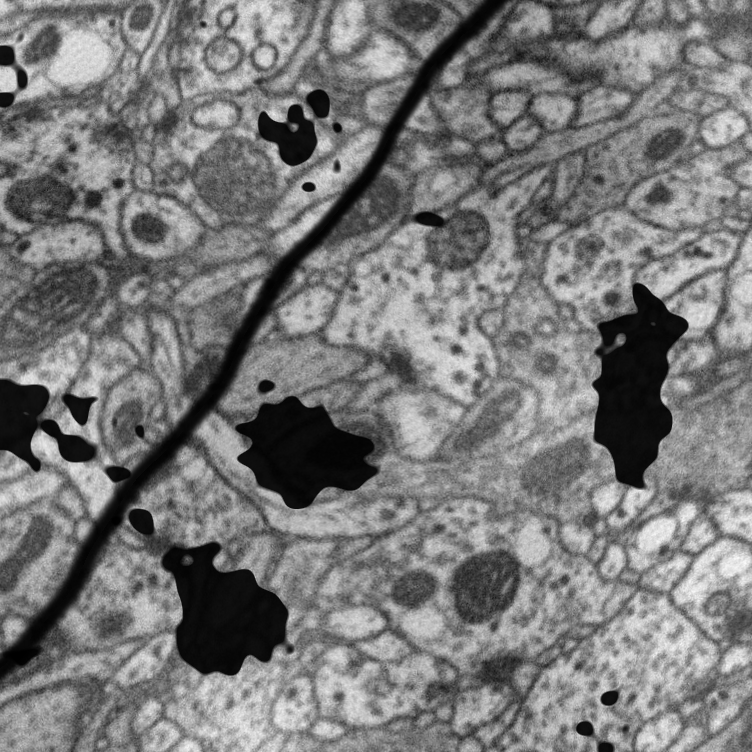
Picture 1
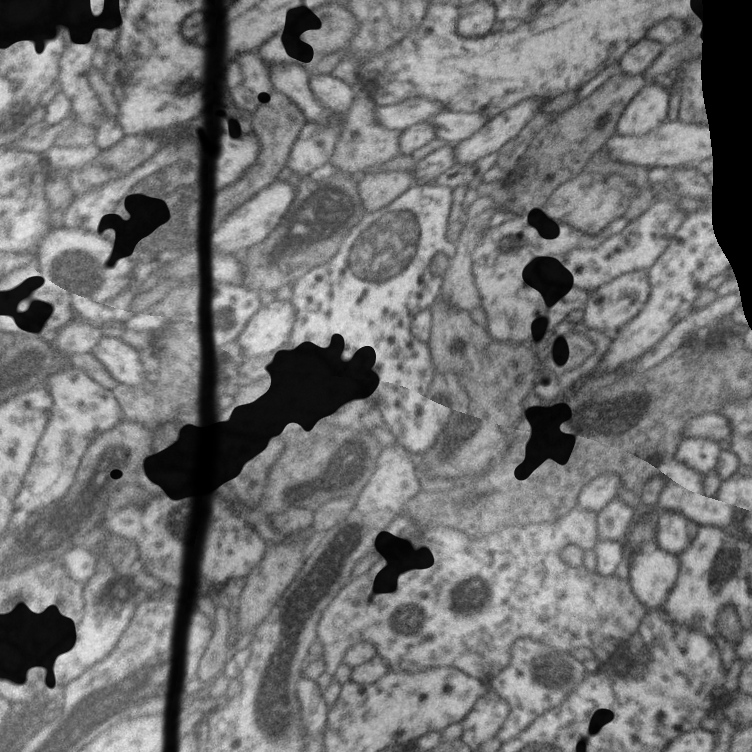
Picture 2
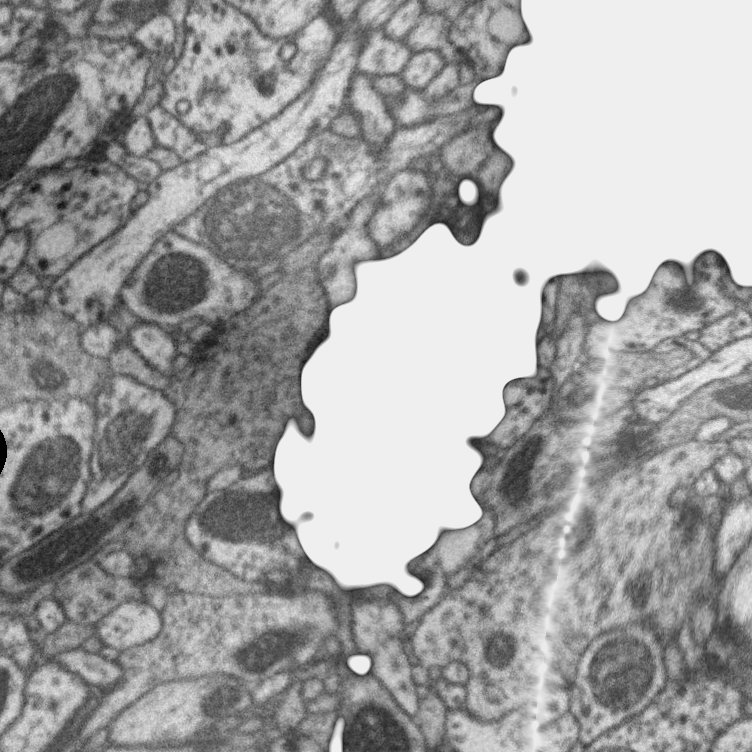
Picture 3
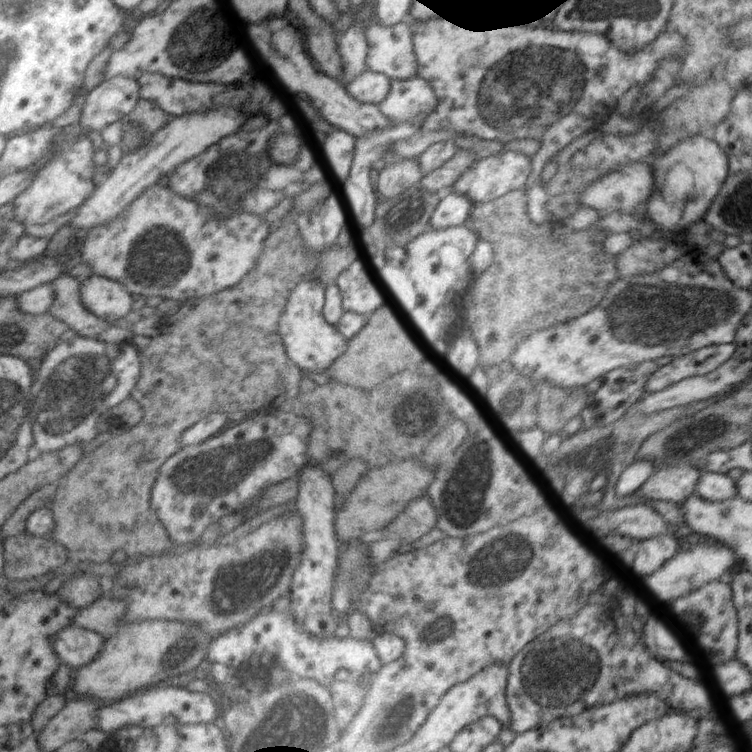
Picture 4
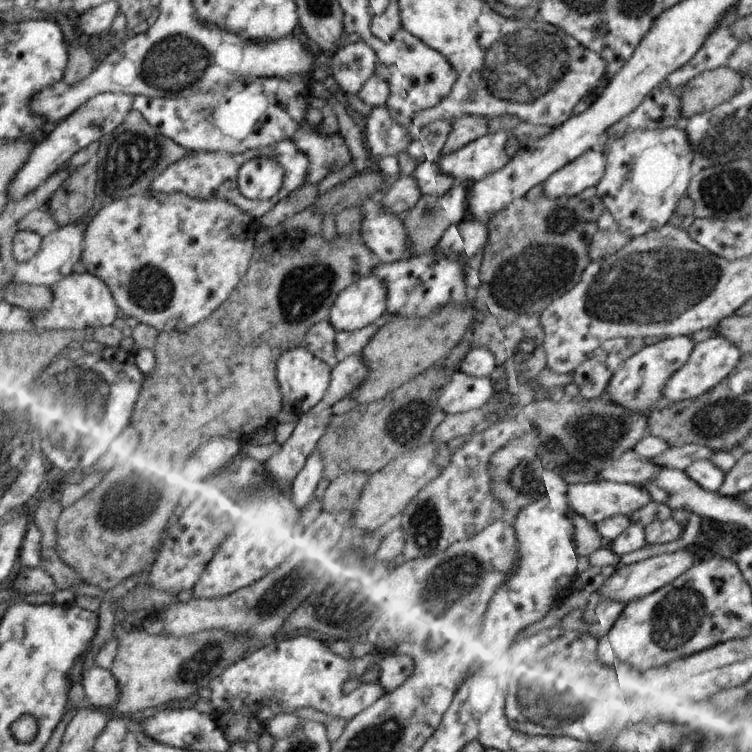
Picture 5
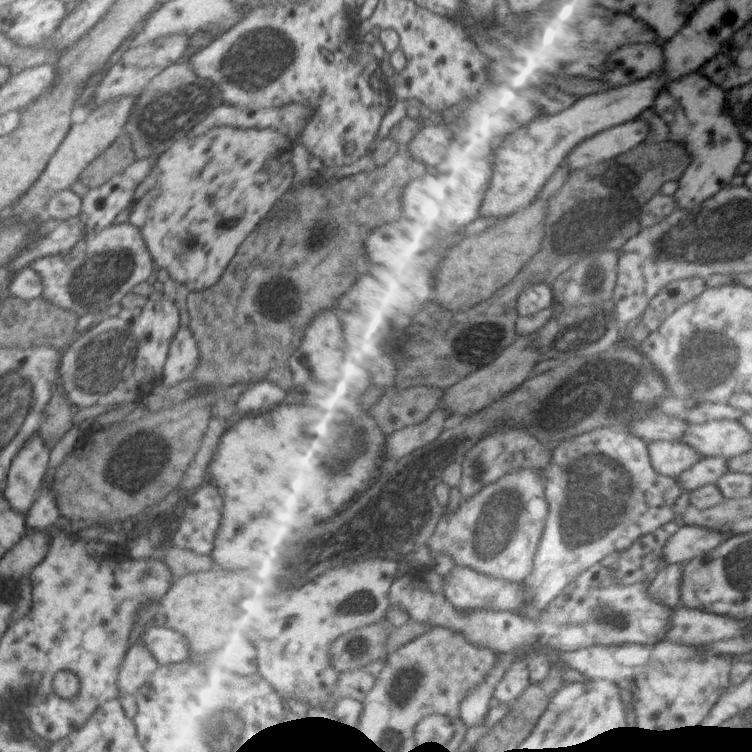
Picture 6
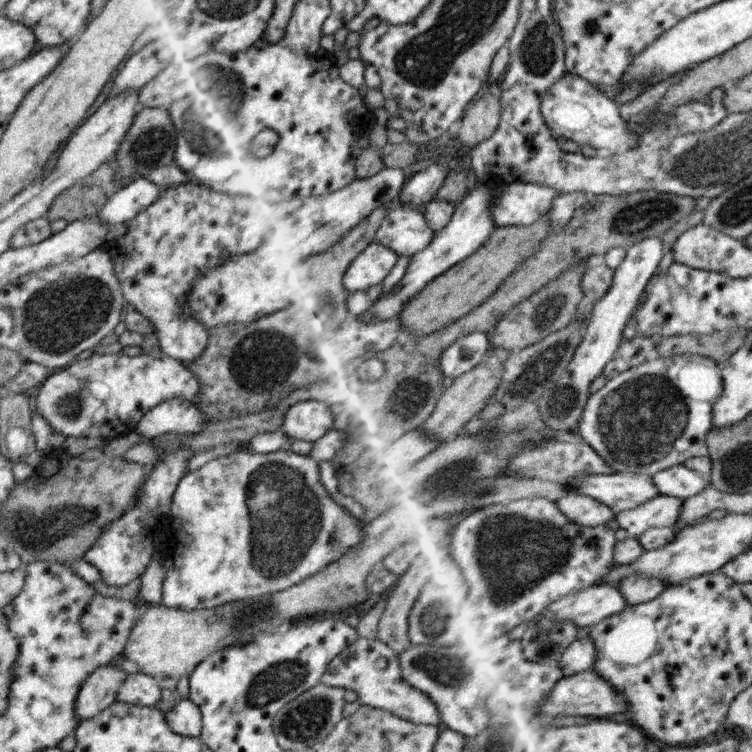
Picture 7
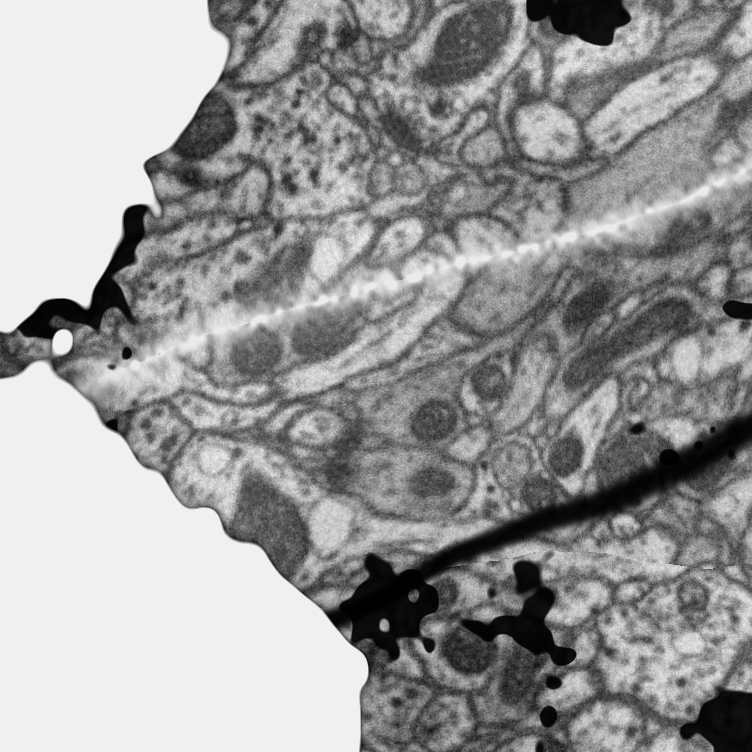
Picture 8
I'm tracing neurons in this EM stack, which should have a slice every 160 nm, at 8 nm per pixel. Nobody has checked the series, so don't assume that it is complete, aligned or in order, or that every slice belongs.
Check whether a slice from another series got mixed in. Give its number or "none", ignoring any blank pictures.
none

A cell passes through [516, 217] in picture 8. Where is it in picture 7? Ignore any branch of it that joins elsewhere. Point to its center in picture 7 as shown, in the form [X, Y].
[697, 165]

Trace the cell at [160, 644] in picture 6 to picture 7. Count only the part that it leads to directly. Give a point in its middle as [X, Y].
[142, 690]

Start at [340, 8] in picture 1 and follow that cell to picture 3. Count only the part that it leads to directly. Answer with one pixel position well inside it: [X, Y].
[379, 127]

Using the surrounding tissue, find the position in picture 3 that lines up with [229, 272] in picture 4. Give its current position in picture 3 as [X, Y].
[252, 306]

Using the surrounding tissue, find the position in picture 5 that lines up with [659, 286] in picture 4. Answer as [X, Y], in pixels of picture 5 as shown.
[634, 256]

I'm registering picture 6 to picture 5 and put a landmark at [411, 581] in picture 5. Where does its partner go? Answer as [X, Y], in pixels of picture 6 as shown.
[477, 497]

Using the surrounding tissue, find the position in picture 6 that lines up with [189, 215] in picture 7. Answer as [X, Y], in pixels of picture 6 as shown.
[219, 160]

